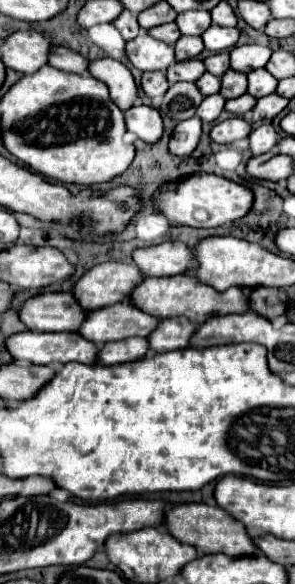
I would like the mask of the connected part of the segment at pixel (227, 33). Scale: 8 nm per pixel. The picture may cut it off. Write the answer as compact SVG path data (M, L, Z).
M210 25L200 37L204 41L204 49L212 51L212 53L220 53L220 51L228 51L236 45L238 41L238 29L230 29L230 27L220 27L220 25Z

